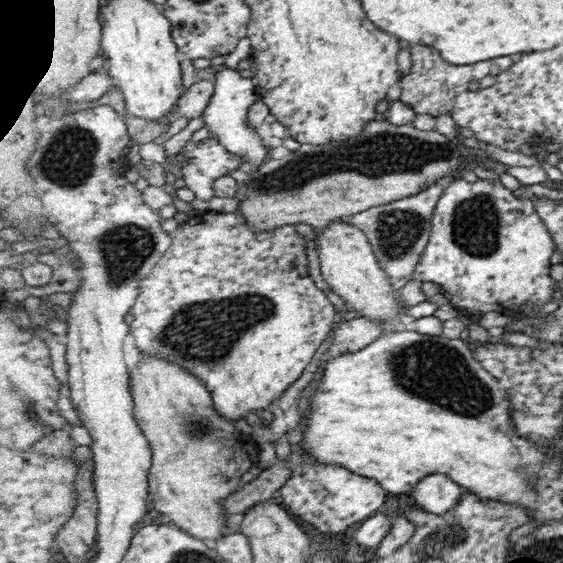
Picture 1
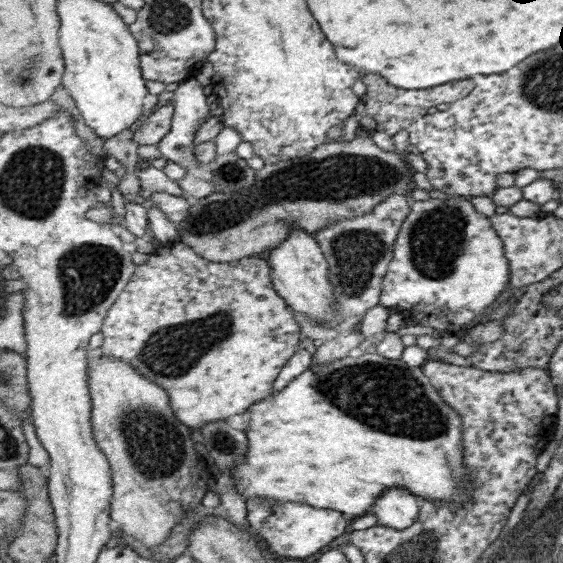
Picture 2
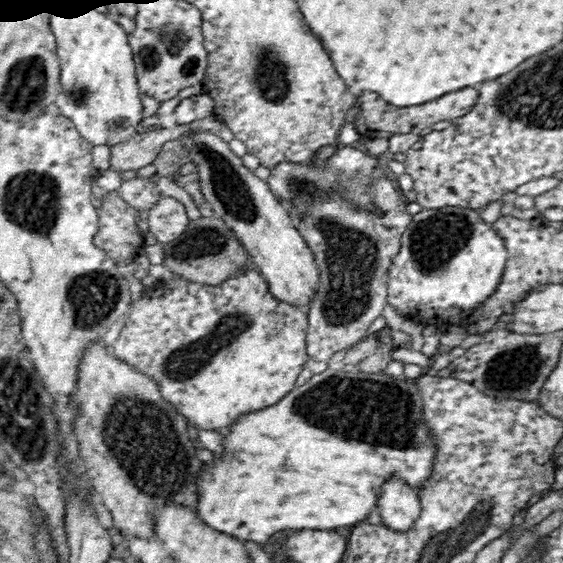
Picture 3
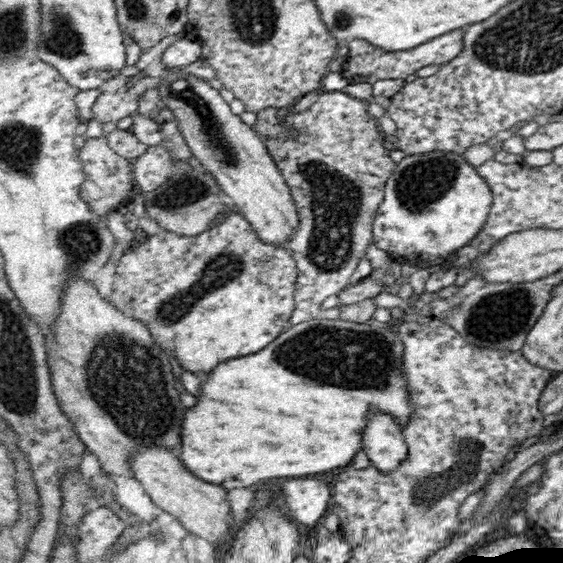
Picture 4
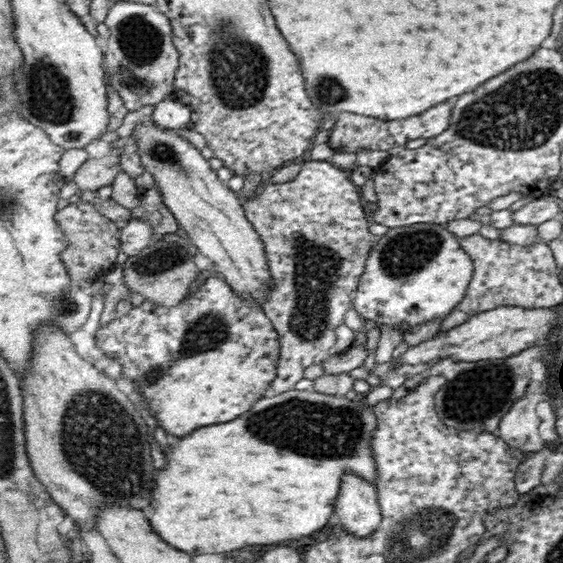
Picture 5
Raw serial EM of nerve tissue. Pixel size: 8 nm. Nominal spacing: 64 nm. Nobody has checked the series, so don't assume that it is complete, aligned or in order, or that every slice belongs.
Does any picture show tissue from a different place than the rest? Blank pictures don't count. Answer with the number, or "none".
none

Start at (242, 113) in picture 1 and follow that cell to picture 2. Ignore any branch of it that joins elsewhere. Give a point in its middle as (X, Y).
(191, 108)

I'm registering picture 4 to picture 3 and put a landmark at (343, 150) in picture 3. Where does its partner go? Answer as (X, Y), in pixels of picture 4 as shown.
(328, 97)

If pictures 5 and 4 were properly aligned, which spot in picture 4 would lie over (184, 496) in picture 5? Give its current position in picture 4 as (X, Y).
(208, 429)

